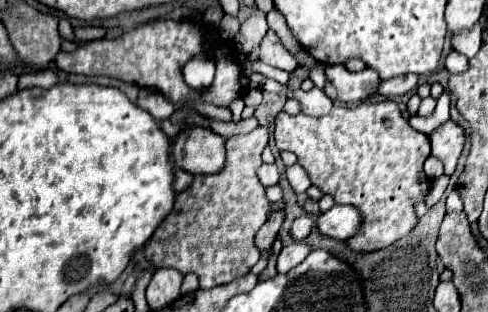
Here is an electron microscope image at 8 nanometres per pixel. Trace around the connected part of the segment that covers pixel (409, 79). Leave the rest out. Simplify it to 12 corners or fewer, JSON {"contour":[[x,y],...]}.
{"contour":[[417,73],[381,81],[379,95],[395,97],[415,91]]}

